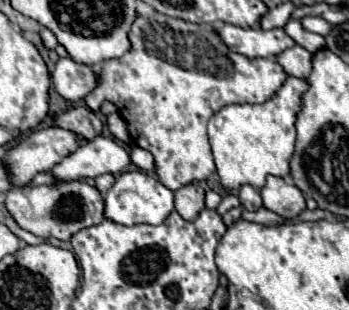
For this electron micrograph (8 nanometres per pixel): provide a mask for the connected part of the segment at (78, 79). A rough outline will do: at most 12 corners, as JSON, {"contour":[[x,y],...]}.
{"contour":[[58,58],[53,87],[66,100],[84,100],[98,86],[92,66]]}

